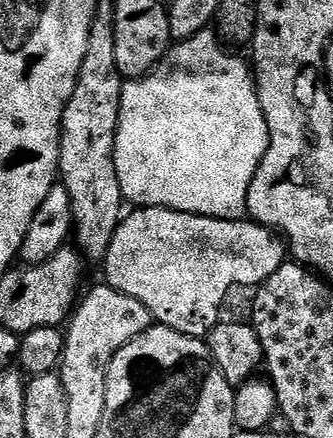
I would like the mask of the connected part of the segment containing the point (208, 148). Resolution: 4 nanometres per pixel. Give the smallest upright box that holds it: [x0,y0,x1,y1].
[118,29,270,221]

